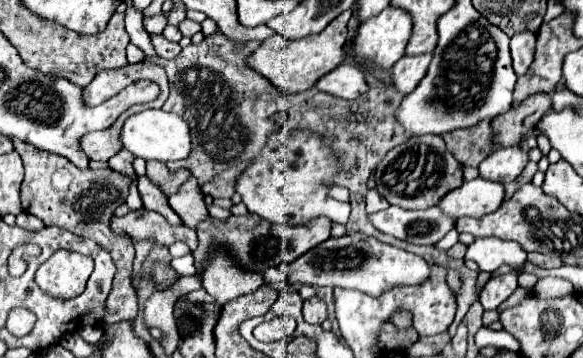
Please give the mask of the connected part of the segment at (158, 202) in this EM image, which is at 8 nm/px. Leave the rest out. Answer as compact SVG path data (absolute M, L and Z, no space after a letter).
M140 176L138 178L138 192L140 192L140 198L142 198L144 208L154 210L154 212L160 212L172 226L180 226L182 224L182 220L178 218L178 214L170 208L166 194L148 176Z

